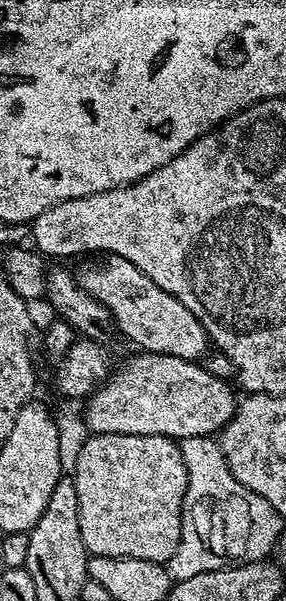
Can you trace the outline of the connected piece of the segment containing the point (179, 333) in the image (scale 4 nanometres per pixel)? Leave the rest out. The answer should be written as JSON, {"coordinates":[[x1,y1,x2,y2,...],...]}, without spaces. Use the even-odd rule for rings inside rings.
{"coordinates":[[106,254,101,258,86,258,82,262,76,268,79,286,88,290,96,302,104,302,104,306,108,306,108,314,112,314,115,329,119,333,123,332,135,344,135,349,195,362,207,355,208,337,196,314,192,314,184,302,172,298,168,290,160,290,160,286,156,286,148,274,132,266,128,258]]}

